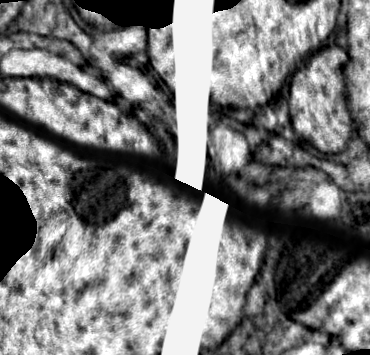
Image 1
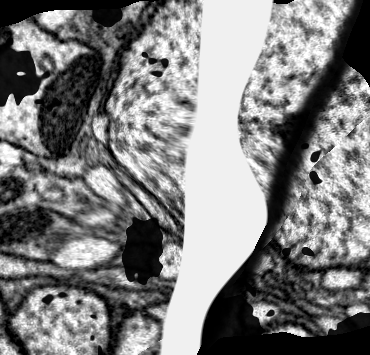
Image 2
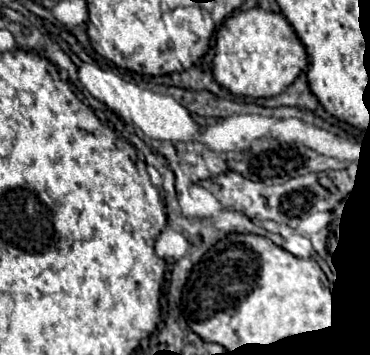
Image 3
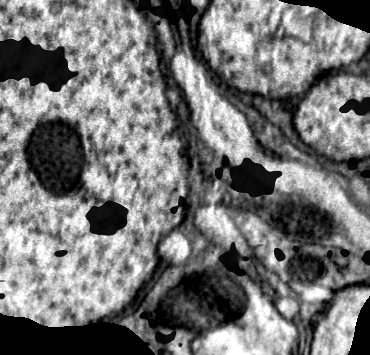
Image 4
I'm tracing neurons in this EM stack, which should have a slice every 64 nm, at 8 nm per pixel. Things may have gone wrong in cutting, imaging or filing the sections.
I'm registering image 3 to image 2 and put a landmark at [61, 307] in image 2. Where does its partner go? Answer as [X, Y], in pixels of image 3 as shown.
[250, 76]

